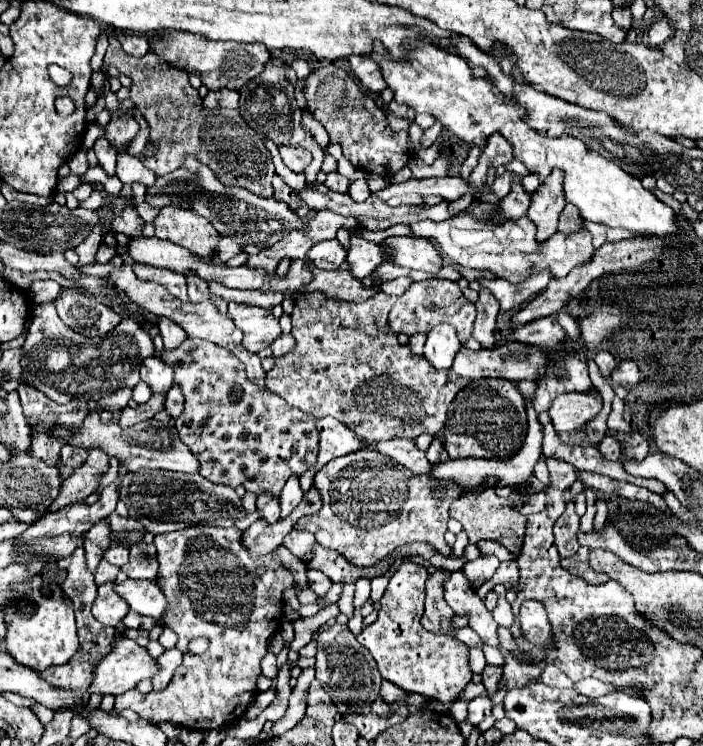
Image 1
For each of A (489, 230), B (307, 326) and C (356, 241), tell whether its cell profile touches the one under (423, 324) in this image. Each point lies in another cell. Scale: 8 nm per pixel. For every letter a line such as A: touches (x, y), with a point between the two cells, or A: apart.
A: apart
B: touches (388, 318)
C: apart

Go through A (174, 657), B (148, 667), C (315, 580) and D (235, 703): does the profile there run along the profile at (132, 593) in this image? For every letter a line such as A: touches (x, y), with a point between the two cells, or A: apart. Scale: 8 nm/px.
A: apart
B: apart
C: apart
D: touches (165, 598)

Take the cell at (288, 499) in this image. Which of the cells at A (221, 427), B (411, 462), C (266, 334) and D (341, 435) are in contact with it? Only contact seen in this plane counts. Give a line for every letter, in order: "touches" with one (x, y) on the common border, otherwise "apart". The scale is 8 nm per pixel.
A: touches (286, 480)
B: apart
C: apart
D: touches (300, 484)

